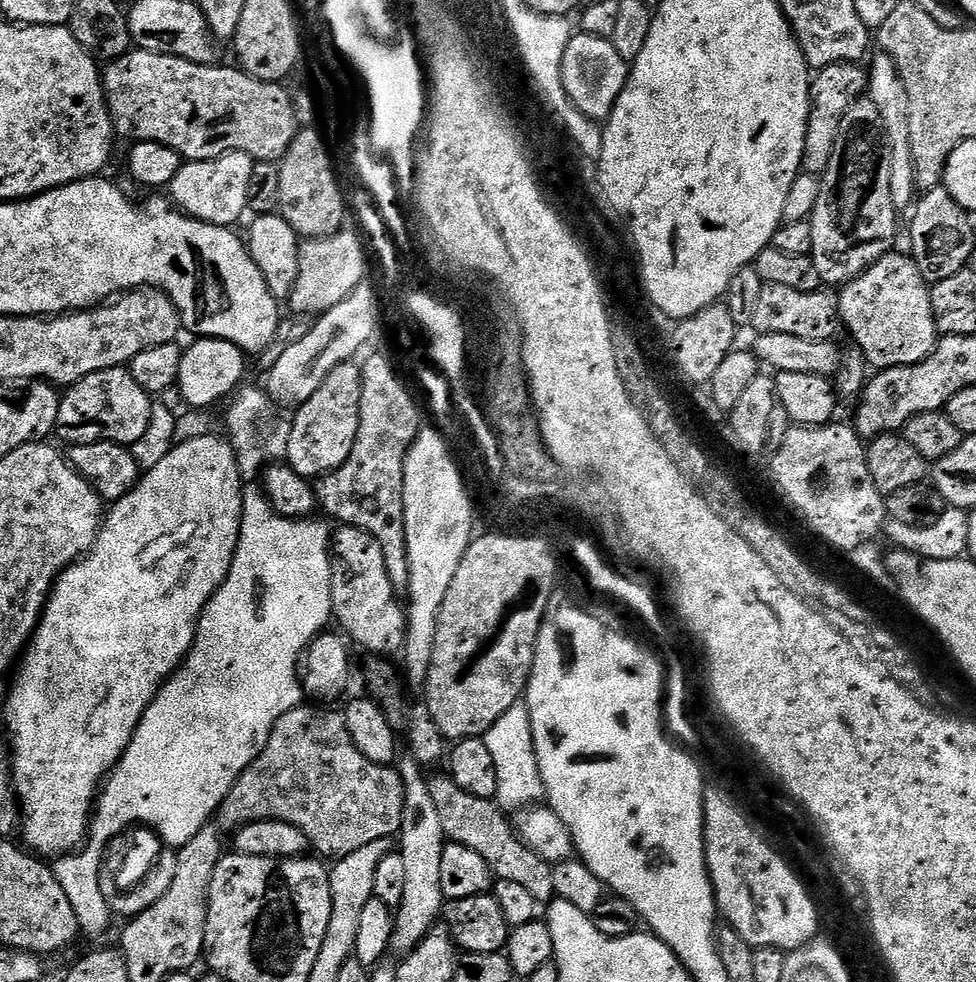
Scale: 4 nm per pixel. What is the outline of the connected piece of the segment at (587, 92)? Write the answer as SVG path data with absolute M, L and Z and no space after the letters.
M583 34L573 35L562 57L562 84L574 106L597 122L607 121L628 81L629 61L618 54L611 40Z

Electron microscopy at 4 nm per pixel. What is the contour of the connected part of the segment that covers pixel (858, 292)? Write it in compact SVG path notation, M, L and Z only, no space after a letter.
M885 251L860 276L839 289L841 325L852 334L858 350L873 369L910 366L936 349L938 333L934 322L932 290L911 255Z

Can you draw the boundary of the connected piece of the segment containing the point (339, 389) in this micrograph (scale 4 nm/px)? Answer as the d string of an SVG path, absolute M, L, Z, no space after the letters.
M349 362L334 366L334 370L326 374L326 382L322 382L318 391L301 408L295 409L291 417L292 429L286 464L305 478L323 478L338 470L338 466L350 458L350 450L354 450L354 438L358 438L361 398L361 365Z

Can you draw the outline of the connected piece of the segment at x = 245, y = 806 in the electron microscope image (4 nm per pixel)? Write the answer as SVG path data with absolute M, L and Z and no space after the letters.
M301 706L278 718L256 761L234 782L230 794L220 803L218 824L225 833L235 833L236 829L259 820L290 822L290 826L298 826L298 830L306 834L309 845L317 848L321 857L331 858L354 854L354 850L362 850L362 846L370 846L370 842L386 840L399 833L404 809L404 782L399 771L387 764L370 762L370 758L354 746L339 711L331 712L328 706L316 707L320 708Z

